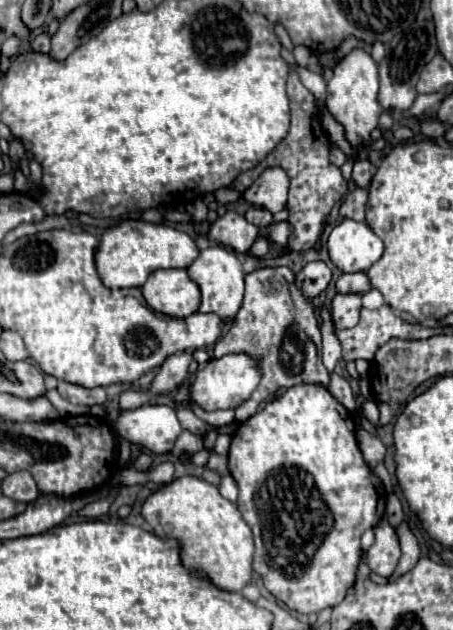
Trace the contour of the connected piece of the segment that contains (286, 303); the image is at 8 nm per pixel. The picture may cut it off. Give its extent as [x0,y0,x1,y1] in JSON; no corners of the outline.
[212,267,330,421]

